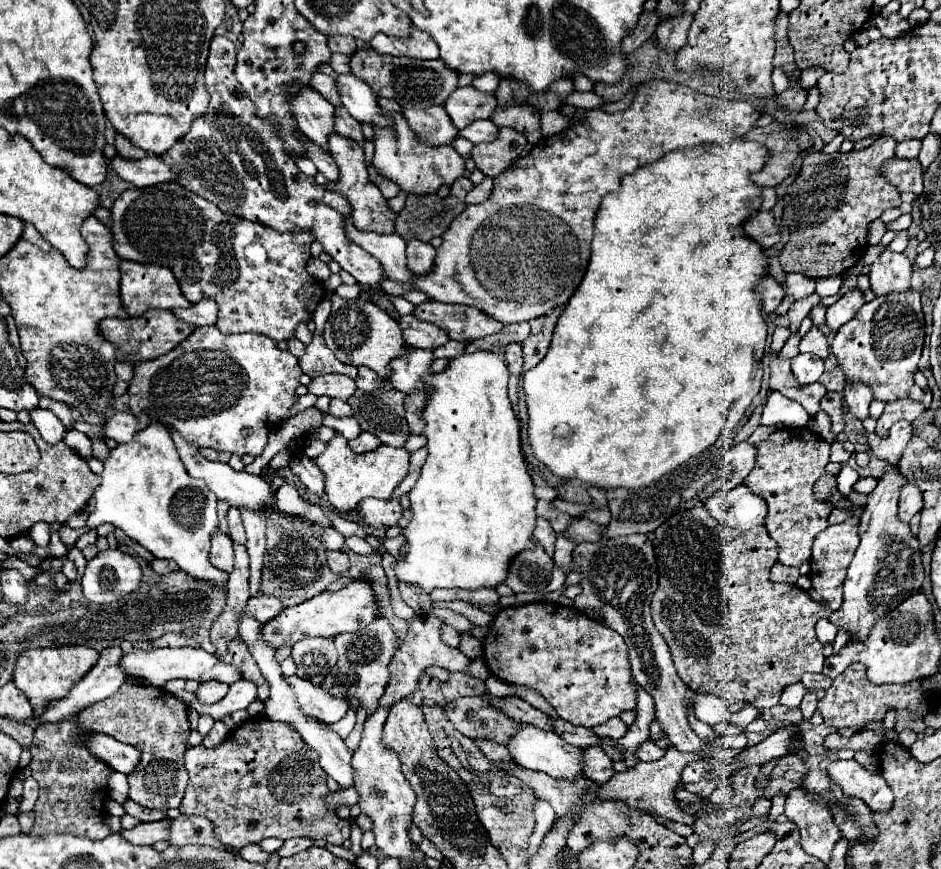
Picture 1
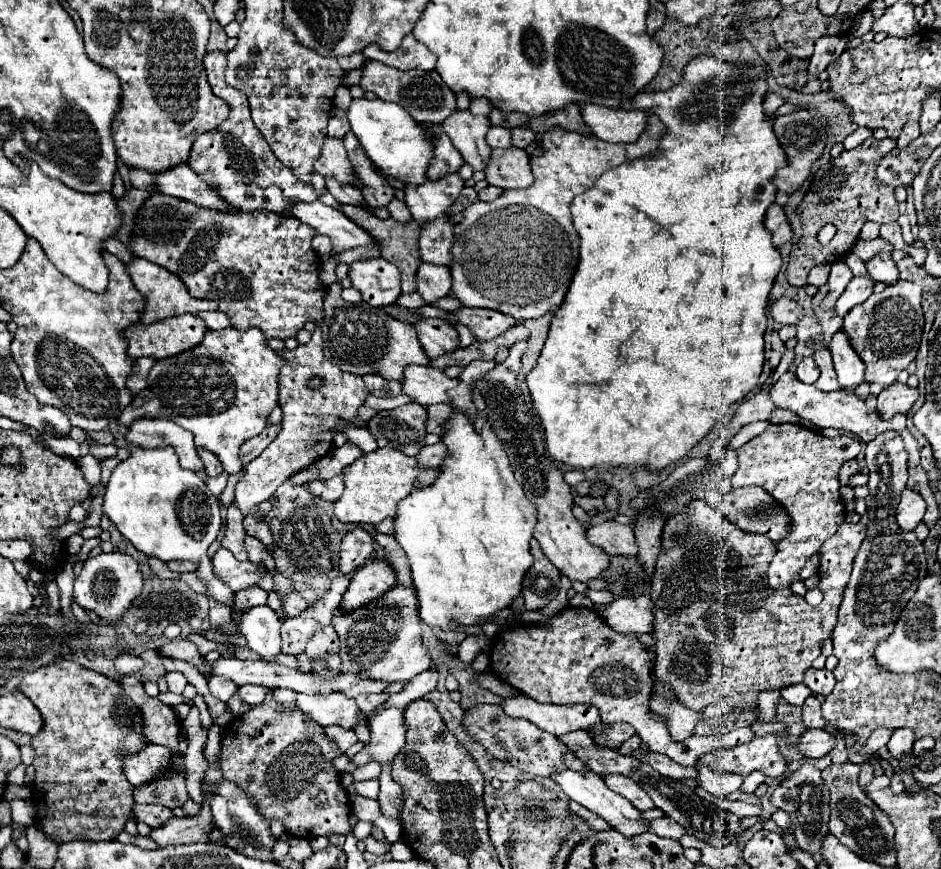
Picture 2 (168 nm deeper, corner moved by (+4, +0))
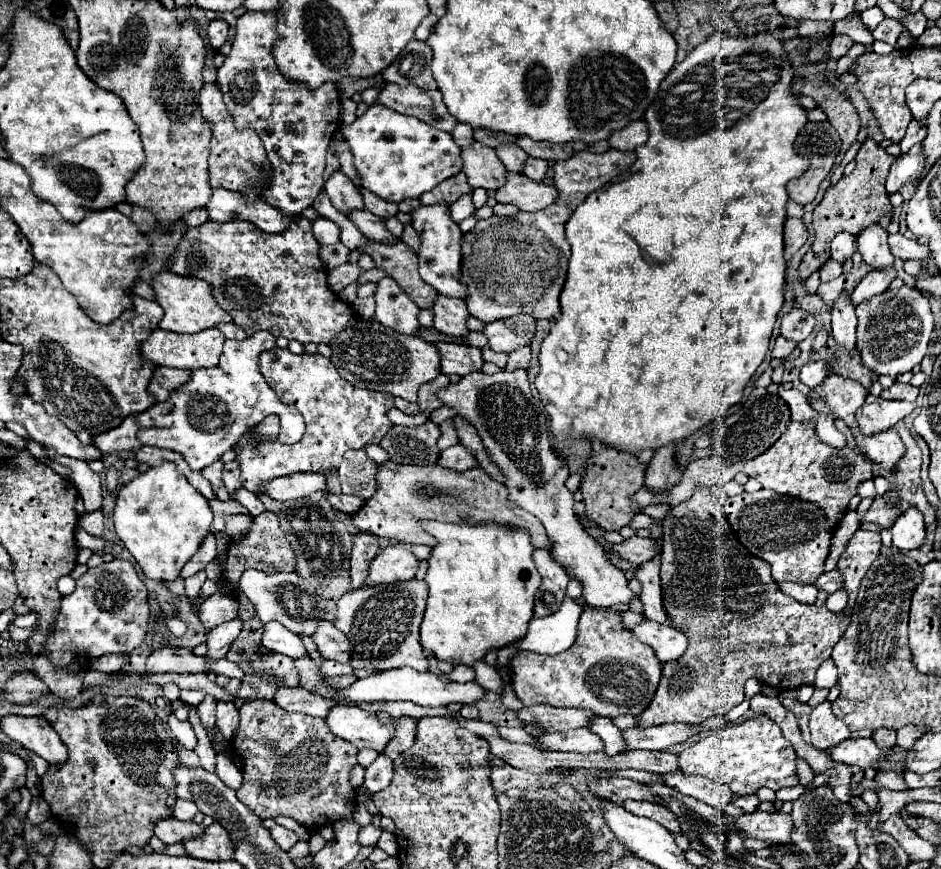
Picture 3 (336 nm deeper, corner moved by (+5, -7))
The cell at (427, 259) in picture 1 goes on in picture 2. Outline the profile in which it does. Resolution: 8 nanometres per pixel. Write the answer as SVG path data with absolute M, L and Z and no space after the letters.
M420 263L416 271L416 291L422 295L426 303L432 303L440 297L446 297L450 291L452 279L448 267L440 267L434 263Z

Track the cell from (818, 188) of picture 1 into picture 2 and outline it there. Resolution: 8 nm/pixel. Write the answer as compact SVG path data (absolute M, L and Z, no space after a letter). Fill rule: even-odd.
M868 137L856 149L840 153L838 157L830 159L826 165L822 165L816 171L802 203L796 209L798 217L802 221L802 237L800 237L800 241L796 241L792 245L792 251L788 257L788 269L786 269L788 283L804 287L806 277L812 267L840 261L846 253L850 253L850 249L856 243L860 229L866 221L888 223L890 219L892 221L898 219L898 203L894 199L894 189L880 183L874 175L880 159L894 147L896 147L896 141L890 137L886 137L882 141ZM826 223L836 225L838 231L828 245L820 245L816 241L816 231L818 231L818 227L822 227Z

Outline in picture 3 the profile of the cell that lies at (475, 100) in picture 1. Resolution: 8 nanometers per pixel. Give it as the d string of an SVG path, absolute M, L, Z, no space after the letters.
M473 142L471 148L461 152L463 172L467 174L471 188L485 188L487 192L503 186L507 178L507 168L499 162L497 152L483 146L481 142Z

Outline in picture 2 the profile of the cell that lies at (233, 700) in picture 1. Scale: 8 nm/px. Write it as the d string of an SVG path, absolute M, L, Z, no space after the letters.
M244 685L244 687L238 687L236 691L240 695L240 699L248 705L258 705L264 701L264 693L266 689L260 687L260 685Z

